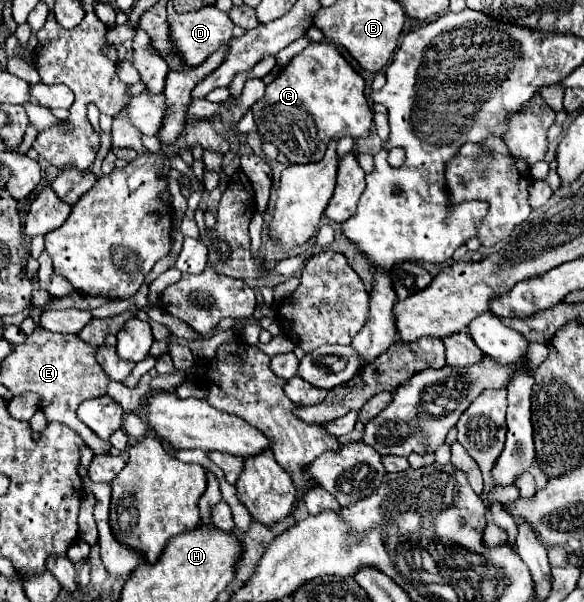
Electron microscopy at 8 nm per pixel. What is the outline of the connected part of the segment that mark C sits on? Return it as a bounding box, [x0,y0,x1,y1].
[254,43,372,163]

